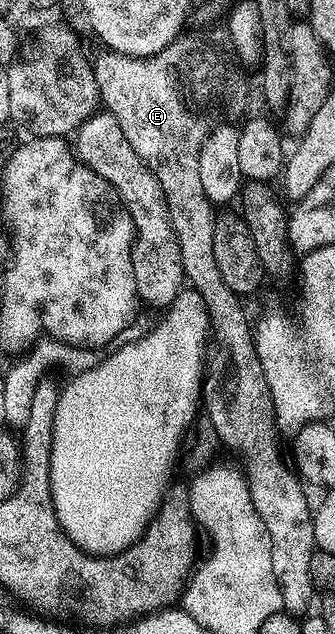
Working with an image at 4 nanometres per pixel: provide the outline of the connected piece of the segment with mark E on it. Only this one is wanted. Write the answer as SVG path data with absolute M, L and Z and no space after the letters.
M196 28L193 32L181 31L176 39L158 54L153 56L123 56L117 52L101 51L96 61L91 61L92 74L96 79L96 90L101 105L115 118L118 126L122 126L122 134L126 134L126 142L134 146L134 154L142 158L142 162L154 174L158 186L164 195L168 217L178 242L178 250L182 254L182 270L185 281L191 291L198 293L206 306L208 327L210 329L210 347L206 352L206 367L202 373L202 408L214 422L214 430L218 430L221 445L244 452L243 469L248 478L248 489L252 494L254 510L262 532L268 535L267 563L270 565L270 576L276 579L276 588L280 591L283 611L289 614L304 614L309 611L314 597L312 579L310 578L310 558L318 548L318 537L312 525L313 509L308 509L308 500L304 497L305 489L302 481L291 467L284 465L280 452L276 449L276 432L278 425L272 409L272 399L266 386L266 378L262 374L262 364L258 362L254 328L248 324L248 316L244 313L241 297L226 286L222 274L218 271L218 261L214 259L214 230L218 219L217 209L206 198L206 190L202 190L202 177L198 174L198 158L206 138L221 123L220 115L224 108L236 108L240 100L248 96L248 76L245 65L236 56L234 46L230 42L227 31L220 28Z

